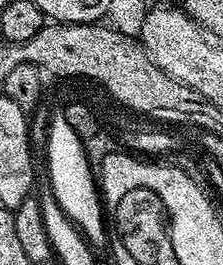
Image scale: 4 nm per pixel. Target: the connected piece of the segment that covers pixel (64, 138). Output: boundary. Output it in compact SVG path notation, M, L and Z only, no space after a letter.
M56 111L52 122L46 125L46 152L48 154L48 174L56 201L64 209L64 214L75 224L84 221L79 229L81 233L92 233L93 246L99 247L106 241L106 217L102 212L102 197L92 197L98 188L98 181L88 181L88 165L84 165L90 156L89 150L74 135L74 127L66 123L63 112Z

